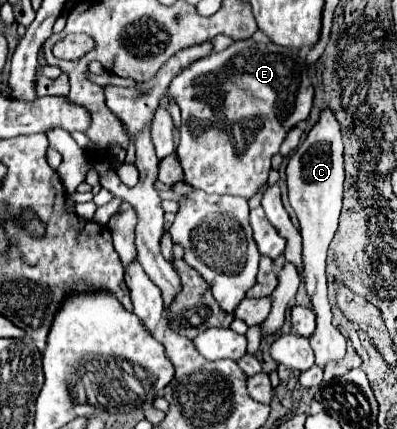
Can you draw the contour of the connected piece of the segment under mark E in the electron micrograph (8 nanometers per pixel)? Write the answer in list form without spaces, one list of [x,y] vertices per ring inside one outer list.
[[[242,39],[186,67],[170,83],[168,95],[176,97],[182,111],[182,125],[186,125],[186,183],[206,193],[250,199],[268,181],[270,161],[278,153],[286,133],[308,119],[314,87],[308,77],[306,61],[298,51],[274,43],[264,45],[254,39]]]

